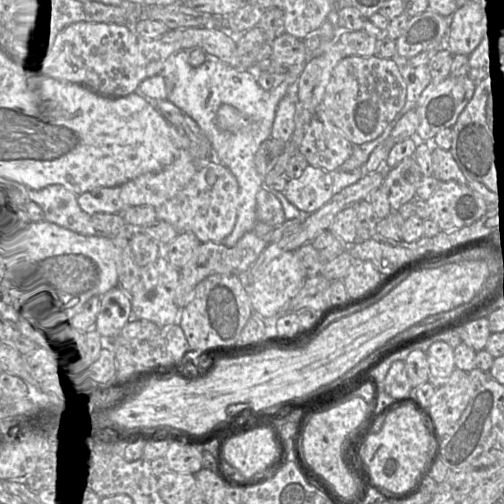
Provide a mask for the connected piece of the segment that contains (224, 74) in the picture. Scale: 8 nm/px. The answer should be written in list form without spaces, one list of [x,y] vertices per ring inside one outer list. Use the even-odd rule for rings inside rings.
[[[182,50],[165,61],[160,75],[144,80],[138,92],[146,99],[167,99],[193,118],[211,143],[212,160],[226,166],[241,186],[250,186],[260,184],[260,177],[256,175],[255,155],[260,145],[271,137],[278,105],[303,70],[304,65],[288,67],[284,82],[266,90],[258,83],[255,70],[234,68],[215,56],[207,56],[200,67],[194,68],[189,63],[188,50]],[[225,104],[234,106],[246,117],[245,126],[226,130],[217,124],[218,111]]]

